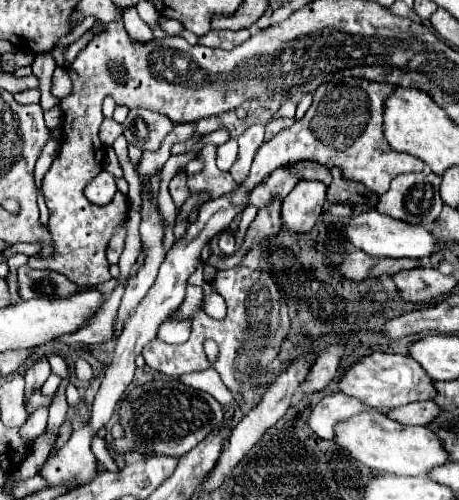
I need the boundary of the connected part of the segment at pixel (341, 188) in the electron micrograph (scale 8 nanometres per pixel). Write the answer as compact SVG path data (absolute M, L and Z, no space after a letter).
M331 168L329 170L333 180L327 188L327 202L329 204L349 204L349 206L369 206L375 208L379 202L379 194L367 192L367 188L363 186L363 182L353 182L353 180L345 180L339 168Z

